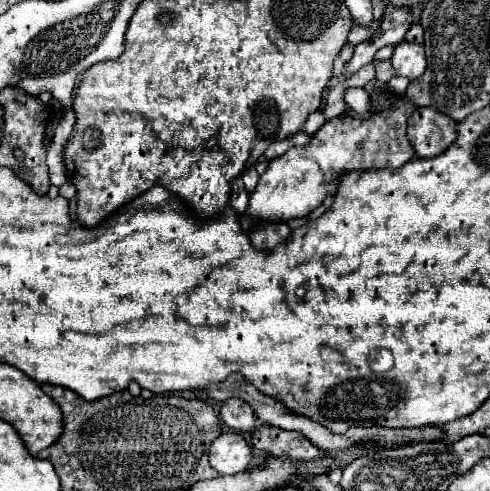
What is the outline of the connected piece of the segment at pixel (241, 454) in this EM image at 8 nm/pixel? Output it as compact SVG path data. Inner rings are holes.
M238 432L220 434L210 446L210 466L220 474L246 472L252 462L252 450Z

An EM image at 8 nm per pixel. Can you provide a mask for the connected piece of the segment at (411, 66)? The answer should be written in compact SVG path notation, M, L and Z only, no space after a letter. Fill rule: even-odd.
M398 44L394 48L394 56L392 56L392 66L394 66L394 74L396 76L404 76L408 80L416 80L418 76L424 74L426 70L426 54L424 54L424 46L420 44Z

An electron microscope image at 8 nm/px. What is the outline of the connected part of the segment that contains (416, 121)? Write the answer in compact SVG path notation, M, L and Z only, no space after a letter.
M416 108L408 118L408 140L418 158L440 156L456 140L456 122L432 108Z

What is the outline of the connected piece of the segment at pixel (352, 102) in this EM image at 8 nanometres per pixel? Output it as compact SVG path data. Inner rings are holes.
M350 88L346 90L344 94L344 100L348 106L352 106L352 110L358 114L358 116L364 116L370 112L370 96L364 88Z

